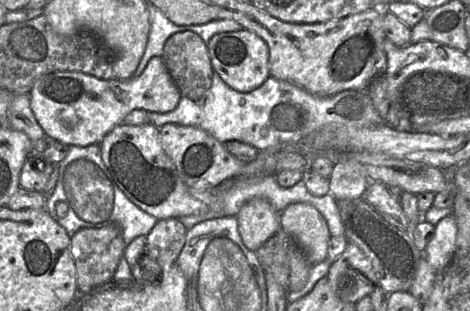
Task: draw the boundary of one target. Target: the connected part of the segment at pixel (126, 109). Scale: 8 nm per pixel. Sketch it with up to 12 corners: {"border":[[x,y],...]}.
{"border":[[162,57],[137,78],[77,71],[29,91],[45,135],[98,144],[135,109],[181,94]]}

